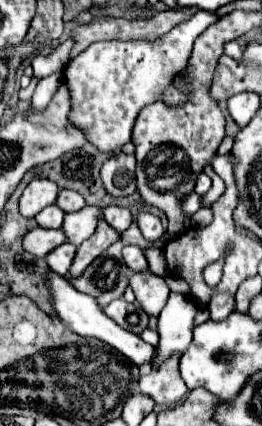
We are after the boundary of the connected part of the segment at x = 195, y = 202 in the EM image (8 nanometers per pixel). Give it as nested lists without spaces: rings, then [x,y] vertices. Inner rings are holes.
[[[191,193],[191,195],[187,195],[183,201],[181,201],[181,207],[183,207],[183,213],[187,215],[187,217],[191,217],[201,205],[199,205],[199,201],[201,201],[201,197],[199,195],[195,195],[195,193]]]

